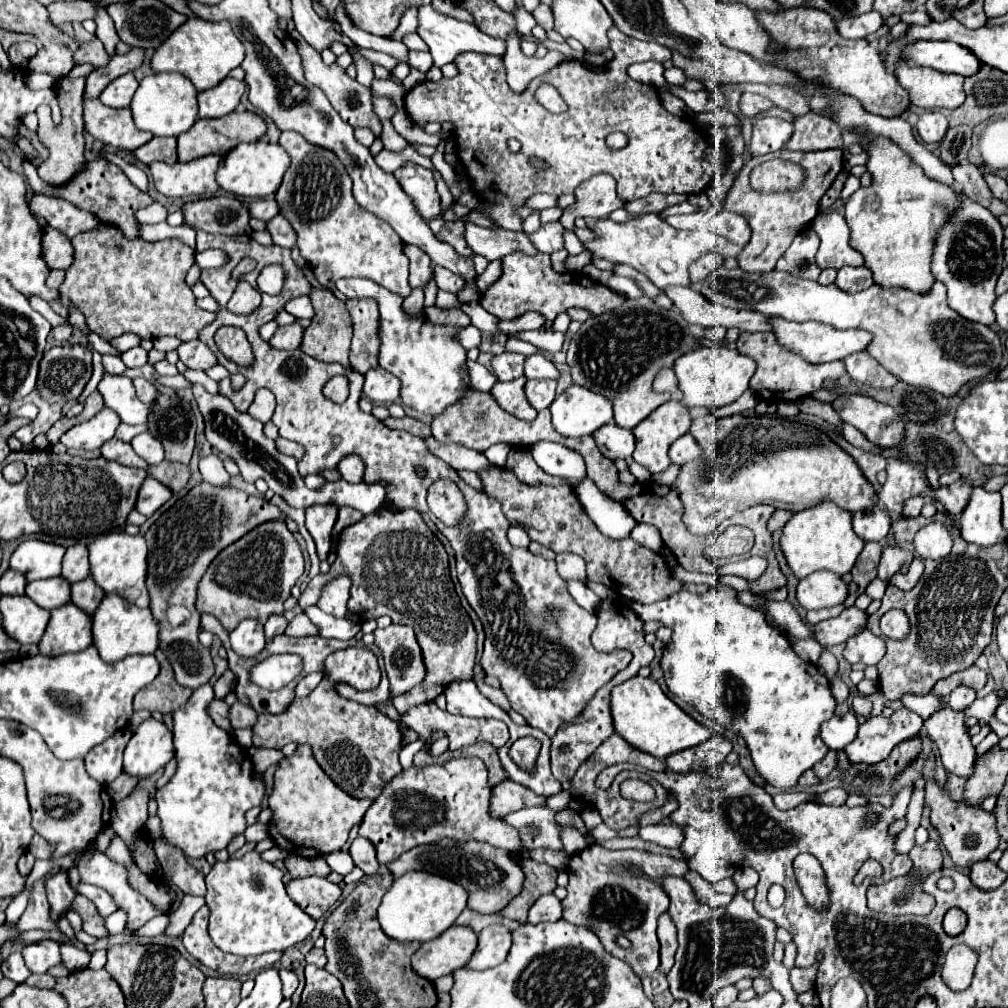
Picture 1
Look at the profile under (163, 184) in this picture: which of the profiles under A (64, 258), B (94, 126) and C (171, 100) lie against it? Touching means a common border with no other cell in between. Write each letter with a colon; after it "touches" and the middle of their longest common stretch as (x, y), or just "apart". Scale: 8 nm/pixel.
A: apart
B: apart
C: apart

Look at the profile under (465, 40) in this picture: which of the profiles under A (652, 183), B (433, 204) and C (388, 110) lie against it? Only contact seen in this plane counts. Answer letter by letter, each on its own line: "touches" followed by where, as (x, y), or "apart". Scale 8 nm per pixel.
A: touches (478, 53)
B: apart
C: apart

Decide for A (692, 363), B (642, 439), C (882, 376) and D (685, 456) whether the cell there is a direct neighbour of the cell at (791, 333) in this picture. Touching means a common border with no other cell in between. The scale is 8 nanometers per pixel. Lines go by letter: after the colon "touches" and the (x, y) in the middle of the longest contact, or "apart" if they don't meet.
A: apart
B: apart
C: touches (854, 353)
D: apart

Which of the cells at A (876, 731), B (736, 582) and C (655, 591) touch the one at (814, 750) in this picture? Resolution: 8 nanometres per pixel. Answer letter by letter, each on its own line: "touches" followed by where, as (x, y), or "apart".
A: apart
B: touches (729, 586)
C: touches (657, 601)

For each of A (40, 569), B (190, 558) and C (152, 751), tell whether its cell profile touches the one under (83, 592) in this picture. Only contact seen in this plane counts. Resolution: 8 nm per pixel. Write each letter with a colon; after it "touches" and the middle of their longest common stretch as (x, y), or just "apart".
A: apart
B: apart
C: apart

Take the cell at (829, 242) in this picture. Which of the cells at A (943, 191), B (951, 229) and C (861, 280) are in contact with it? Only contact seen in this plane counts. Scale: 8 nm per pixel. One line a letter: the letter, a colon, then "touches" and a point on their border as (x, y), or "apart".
A: touches (849, 237)
B: apart
C: touches (850, 266)

